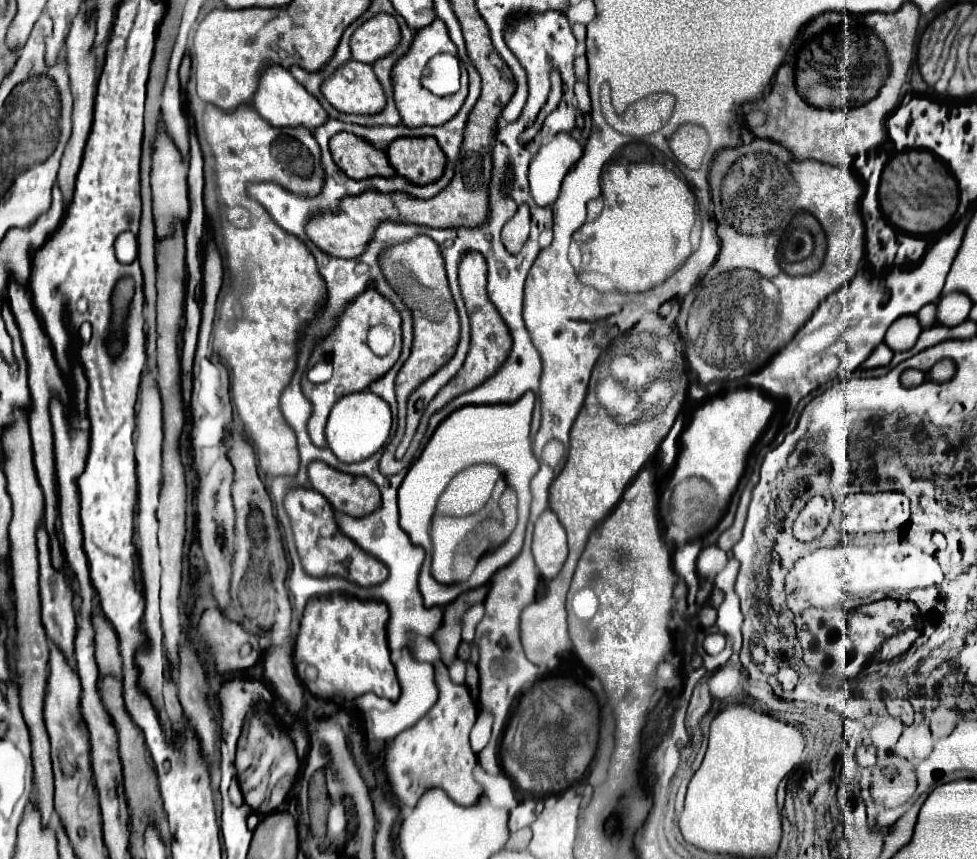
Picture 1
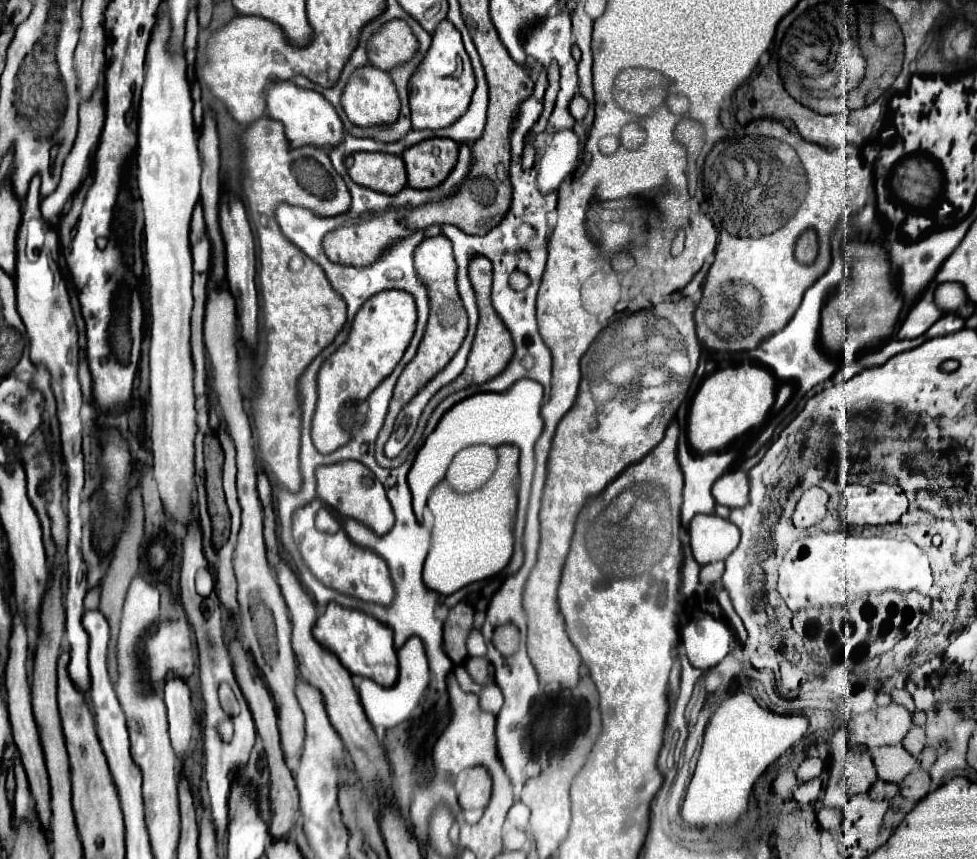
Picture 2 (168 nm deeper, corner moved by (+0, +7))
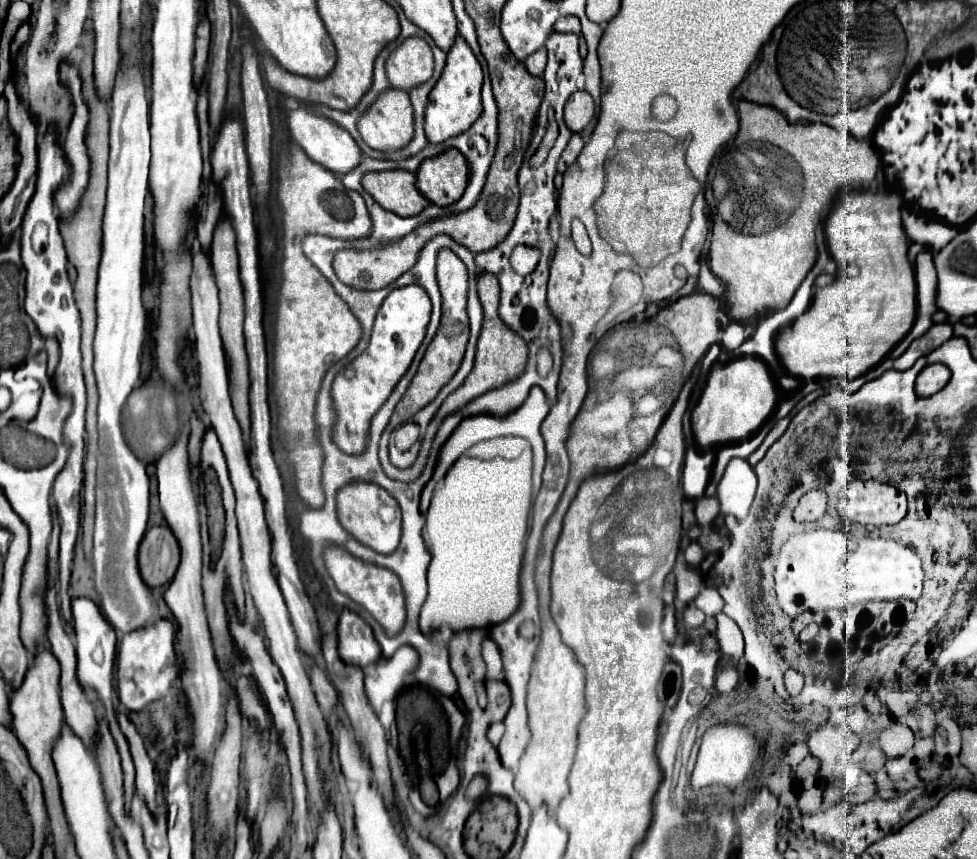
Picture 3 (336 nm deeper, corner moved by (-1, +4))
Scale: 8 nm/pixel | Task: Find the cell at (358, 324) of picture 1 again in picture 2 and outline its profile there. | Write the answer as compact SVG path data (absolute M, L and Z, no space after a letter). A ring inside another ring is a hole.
M384 290L370 298L352 324L346 344L336 350L318 372L318 404L312 422L312 440L316 450L330 454L336 448L344 446L352 432L342 426L342 408L350 402L362 404L370 392L392 374L400 358L404 356L416 330L416 302L414 296L404 290Z

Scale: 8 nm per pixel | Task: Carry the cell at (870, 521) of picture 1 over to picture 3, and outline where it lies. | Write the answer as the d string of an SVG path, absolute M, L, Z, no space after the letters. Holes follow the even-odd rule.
M857 479L839 493L837 509L845 523L889 525L905 517L907 497L893 485Z

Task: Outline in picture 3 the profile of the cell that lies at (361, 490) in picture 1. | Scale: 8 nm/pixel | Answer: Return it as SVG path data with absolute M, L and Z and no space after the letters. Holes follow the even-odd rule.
M353 481L337 491L337 517L339 523L361 543L375 549L377 553L393 553L401 537L401 511L397 501L379 485Z

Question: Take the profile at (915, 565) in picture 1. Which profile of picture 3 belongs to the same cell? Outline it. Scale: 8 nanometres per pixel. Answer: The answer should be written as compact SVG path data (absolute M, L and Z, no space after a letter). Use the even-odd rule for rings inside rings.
M807 531L801 535L789 537L781 547L777 567L775 567L775 593L781 603L781 609L789 617L797 617L803 611L825 611L825 609L845 609L847 605L867 603L867 601L913 601L923 593L923 569L917 553L905 545L899 545L891 539L871 539L855 537L847 531Z

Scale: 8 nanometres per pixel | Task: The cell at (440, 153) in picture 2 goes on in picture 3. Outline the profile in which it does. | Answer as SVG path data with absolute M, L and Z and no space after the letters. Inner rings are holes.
M449 149L443 155L429 157L417 169L417 189L419 193L441 207L455 203L467 183L467 161L457 149Z

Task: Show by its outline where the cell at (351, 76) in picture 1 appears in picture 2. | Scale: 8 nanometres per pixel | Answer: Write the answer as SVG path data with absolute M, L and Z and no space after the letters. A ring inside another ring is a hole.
M366 66L356 70L352 80L344 88L342 108L352 124L356 124L358 128L370 128L380 124L392 124L392 120L396 120L396 114L400 114L400 98L388 72L374 66Z

